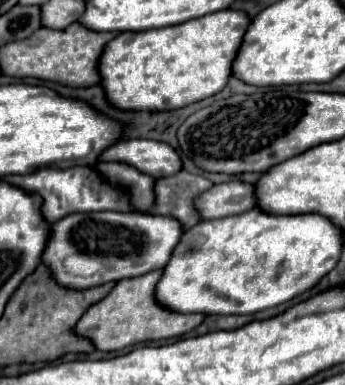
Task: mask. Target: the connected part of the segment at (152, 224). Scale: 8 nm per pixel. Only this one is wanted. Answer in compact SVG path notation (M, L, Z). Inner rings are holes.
M76 212L76 214L68 214L62 220L54 222L52 236L50 236L50 242L46 246L46 252L44 252L42 260L50 266L58 284L62 284L66 288L92 288L92 286L100 286L100 284L106 284L106 282L112 282L112 280L142 276L146 272L164 268L168 264L172 252L174 252L174 246L182 240L182 234L184 234L184 228L174 218L158 218L158 216L140 214L140 212ZM70 254L86 254L86 256L102 262L104 270L98 270L92 276L70 274L64 268L64 260Z

